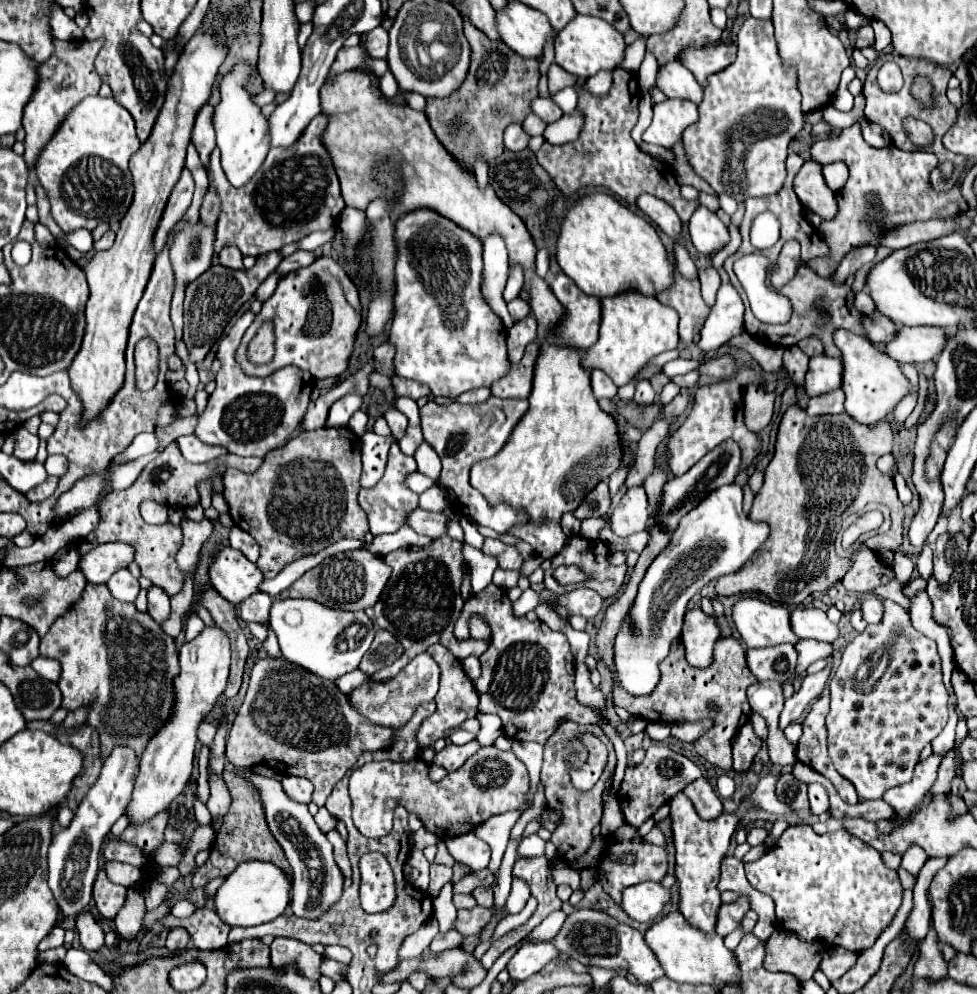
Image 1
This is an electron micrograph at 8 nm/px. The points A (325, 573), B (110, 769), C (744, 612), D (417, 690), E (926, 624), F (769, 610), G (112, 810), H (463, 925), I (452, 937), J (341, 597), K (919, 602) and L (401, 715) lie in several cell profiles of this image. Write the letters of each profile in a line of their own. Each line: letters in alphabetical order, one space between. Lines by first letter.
A J
B G
C F
D L
E K
H
I

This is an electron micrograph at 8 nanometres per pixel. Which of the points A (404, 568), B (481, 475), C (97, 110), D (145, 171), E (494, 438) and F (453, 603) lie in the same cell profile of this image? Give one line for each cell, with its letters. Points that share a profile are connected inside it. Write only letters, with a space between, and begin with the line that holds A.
A F
B
C
D
E

